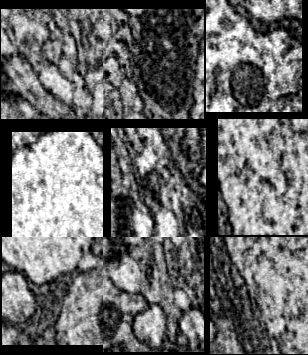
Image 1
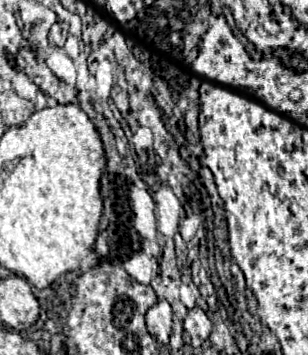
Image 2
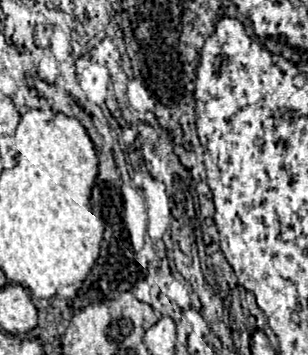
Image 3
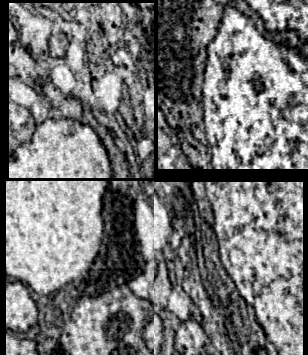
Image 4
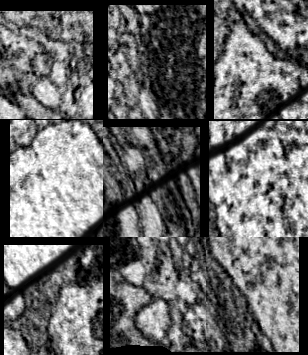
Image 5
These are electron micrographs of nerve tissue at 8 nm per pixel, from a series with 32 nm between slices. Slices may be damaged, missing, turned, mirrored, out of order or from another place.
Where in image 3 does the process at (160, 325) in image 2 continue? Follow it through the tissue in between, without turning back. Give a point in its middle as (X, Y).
(160, 339)

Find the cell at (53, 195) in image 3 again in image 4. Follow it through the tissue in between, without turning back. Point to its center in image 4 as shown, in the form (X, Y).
(47, 214)

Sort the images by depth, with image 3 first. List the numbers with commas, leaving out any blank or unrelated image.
3, 4, 5, 2, 1

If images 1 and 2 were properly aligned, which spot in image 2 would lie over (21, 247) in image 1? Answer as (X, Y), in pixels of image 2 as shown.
(19, 249)

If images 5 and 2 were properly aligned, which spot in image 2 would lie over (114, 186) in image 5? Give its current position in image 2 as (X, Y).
(117, 160)

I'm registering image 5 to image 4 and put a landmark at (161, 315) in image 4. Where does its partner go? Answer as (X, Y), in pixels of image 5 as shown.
(168, 300)

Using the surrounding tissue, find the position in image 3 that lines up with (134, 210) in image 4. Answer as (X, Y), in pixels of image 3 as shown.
(122, 200)

